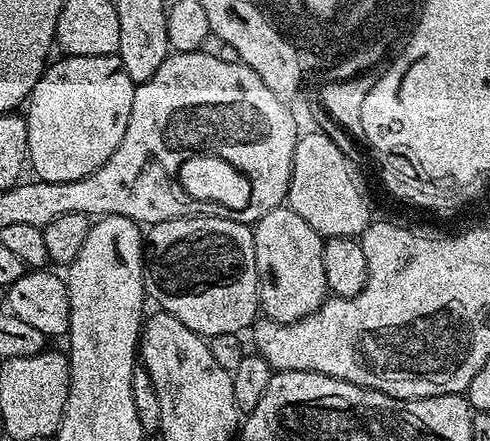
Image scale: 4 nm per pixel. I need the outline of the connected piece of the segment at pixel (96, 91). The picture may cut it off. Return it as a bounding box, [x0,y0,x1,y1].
[25,55,136,182]

